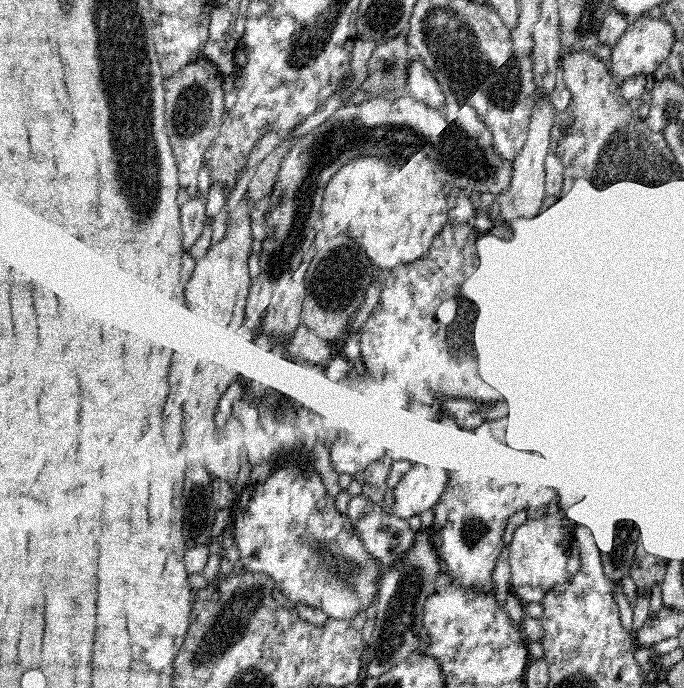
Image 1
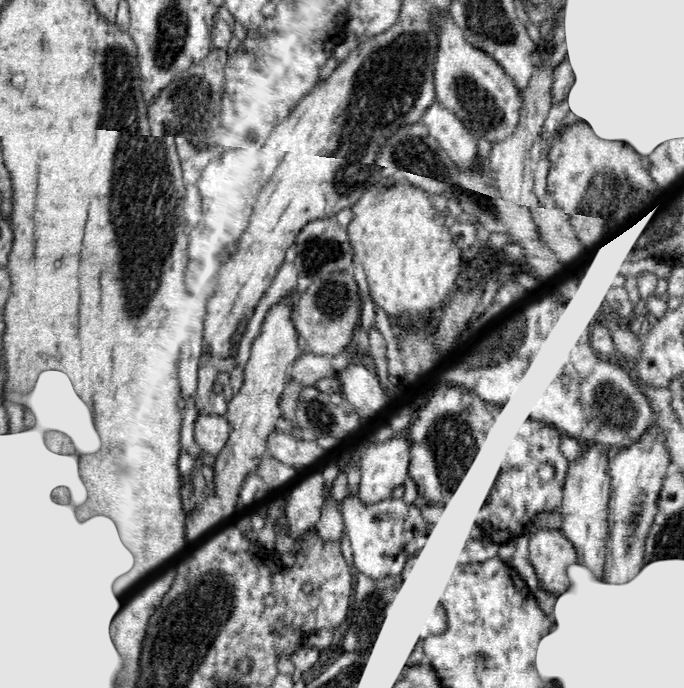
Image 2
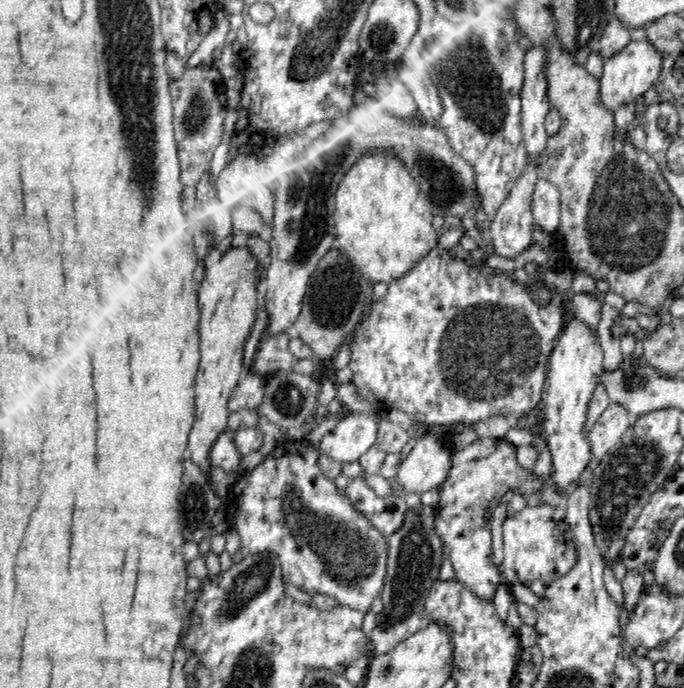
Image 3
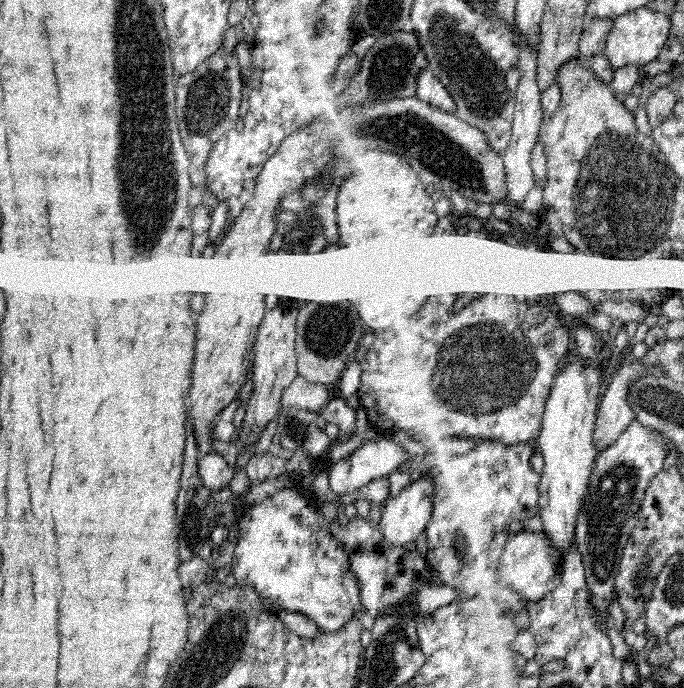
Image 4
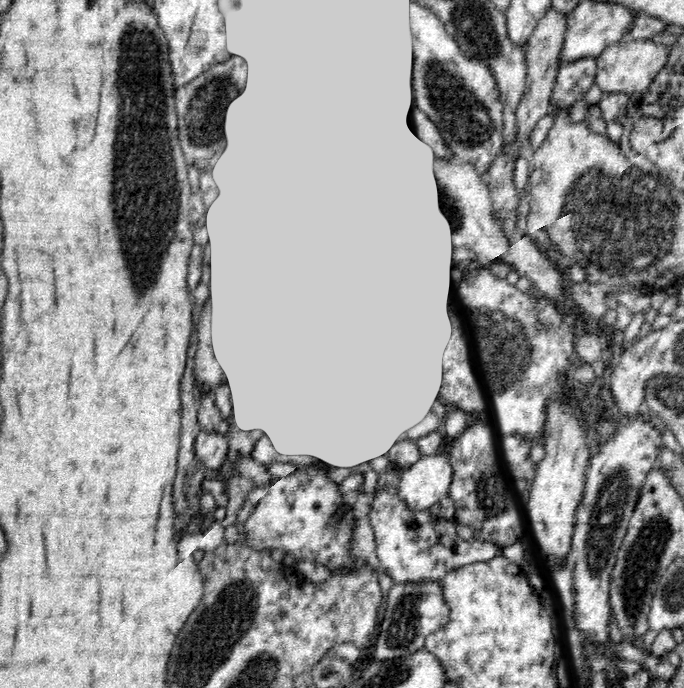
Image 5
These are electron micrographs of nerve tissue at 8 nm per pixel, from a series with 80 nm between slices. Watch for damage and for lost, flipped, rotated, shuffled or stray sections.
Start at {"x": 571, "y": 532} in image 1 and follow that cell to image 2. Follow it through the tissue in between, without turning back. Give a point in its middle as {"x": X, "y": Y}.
{"x": 555, "y": 561}

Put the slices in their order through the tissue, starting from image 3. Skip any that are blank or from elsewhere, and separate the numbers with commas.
3, 1, 4, 5, 2

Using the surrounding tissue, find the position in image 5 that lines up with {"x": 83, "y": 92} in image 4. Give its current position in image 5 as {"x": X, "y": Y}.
{"x": 83, "y": 102}

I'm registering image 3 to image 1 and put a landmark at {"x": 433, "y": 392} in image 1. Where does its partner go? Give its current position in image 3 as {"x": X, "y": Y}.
{"x": 415, "y": 417}

